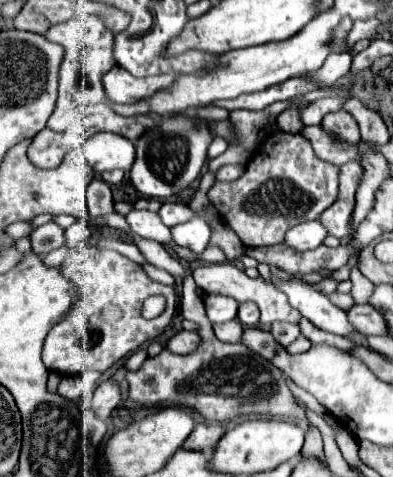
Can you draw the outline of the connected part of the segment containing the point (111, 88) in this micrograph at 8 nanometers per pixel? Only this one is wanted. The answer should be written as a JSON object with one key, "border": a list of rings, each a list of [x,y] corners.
{"border":[[[115,66],[105,74],[105,96],[111,104],[133,104],[143,98],[151,98],[161,90],[169,90],[179,74],[161,74],[149,78],[133,78],[127,70]]]}

